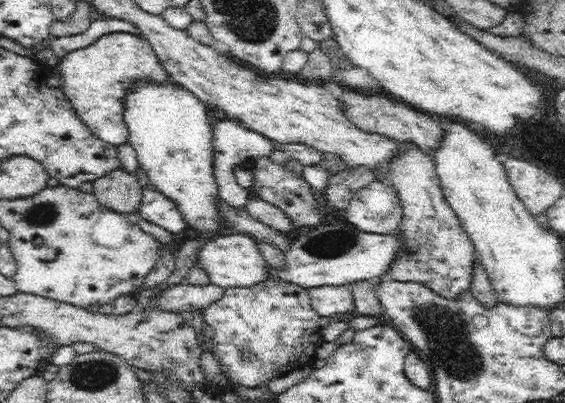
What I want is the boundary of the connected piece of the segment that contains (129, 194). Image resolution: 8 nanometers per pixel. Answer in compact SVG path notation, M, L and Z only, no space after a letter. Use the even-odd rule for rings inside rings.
M120 167L97 178L92 184L92 193L100 204L118 213L136 215L144 187L139 185L134 173Z

